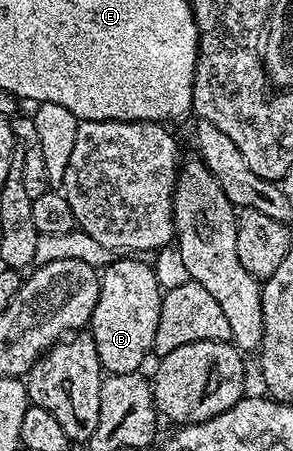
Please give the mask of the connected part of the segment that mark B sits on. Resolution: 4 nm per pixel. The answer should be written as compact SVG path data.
M119 256L102 271L99 299L89 323L97 356L108 375L133 374L155 348L157 322L161 316L163 294L157 284L154 265L138 262L135 256Z

